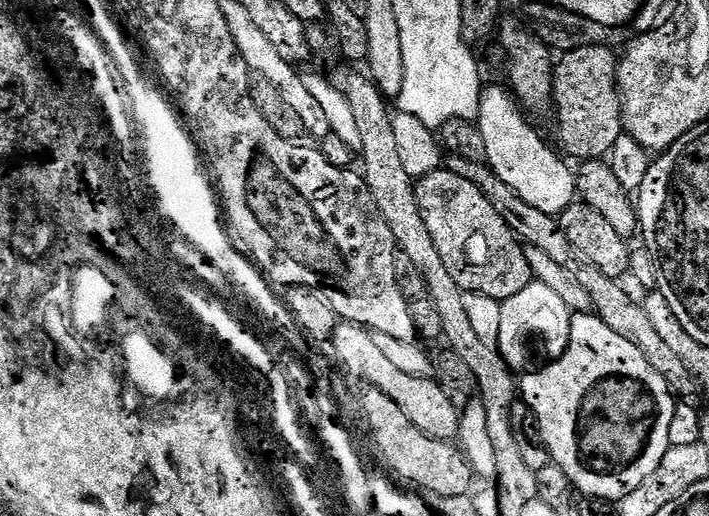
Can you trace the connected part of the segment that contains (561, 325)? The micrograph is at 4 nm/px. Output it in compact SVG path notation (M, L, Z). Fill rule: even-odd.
M539 282L530 283L526 286L526 290L514 294L514 298L503 301L502 307L504 317L500 327L498 348L504 354L504 361L513 370L525 367L523 364L528 360L528 351L532 348L532 340L537 340L544 347L548 358L563 353L569 342L572 341L574 313L571 308L566 306L566 302L562 302L562 298L558 298L558 294L554 290L550 290L550 286Z

